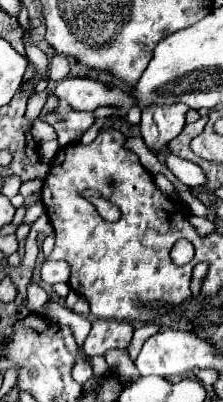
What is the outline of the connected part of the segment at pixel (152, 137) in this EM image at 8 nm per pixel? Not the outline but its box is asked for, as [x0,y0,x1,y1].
[141,104,185,150]

